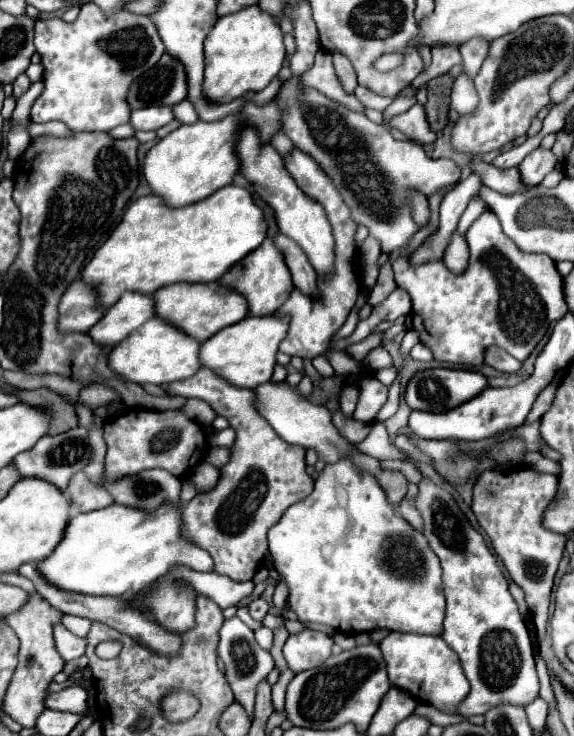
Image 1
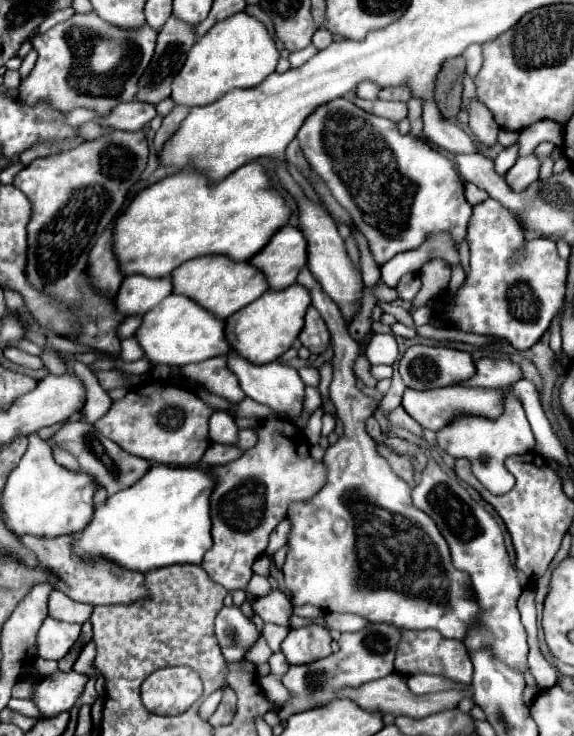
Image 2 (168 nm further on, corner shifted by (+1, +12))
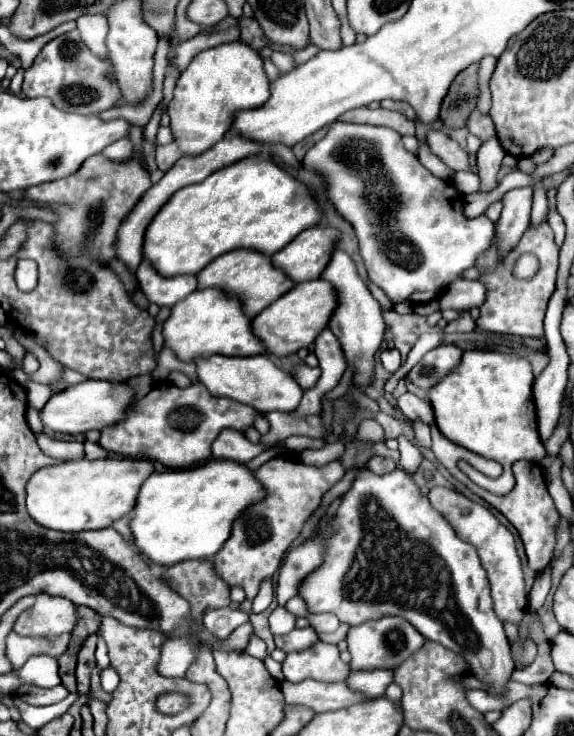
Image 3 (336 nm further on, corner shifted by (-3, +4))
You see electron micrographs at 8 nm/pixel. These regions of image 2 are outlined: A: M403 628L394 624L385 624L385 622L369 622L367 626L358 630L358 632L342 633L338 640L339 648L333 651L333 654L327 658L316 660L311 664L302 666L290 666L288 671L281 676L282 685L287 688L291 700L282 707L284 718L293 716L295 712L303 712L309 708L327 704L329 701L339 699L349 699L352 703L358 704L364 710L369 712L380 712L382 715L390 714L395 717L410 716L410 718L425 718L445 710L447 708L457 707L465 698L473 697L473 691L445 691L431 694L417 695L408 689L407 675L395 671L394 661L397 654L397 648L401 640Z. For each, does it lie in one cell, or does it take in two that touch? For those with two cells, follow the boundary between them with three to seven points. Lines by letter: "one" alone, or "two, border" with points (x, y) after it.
A: two, border (394, 671), (375, 680), (365, 681), (355, 687), (343, 686), (335, 693), (337, 696)

